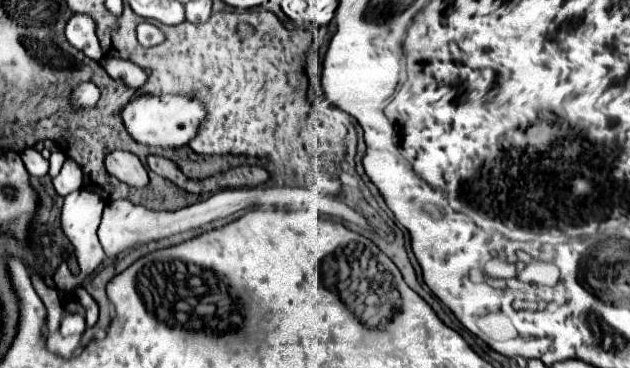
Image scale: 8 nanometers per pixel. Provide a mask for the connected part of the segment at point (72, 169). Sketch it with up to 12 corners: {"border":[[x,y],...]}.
{"border":[[67,156],[53,178],[57,194],[67,196],[83,184],[81,168]]}

